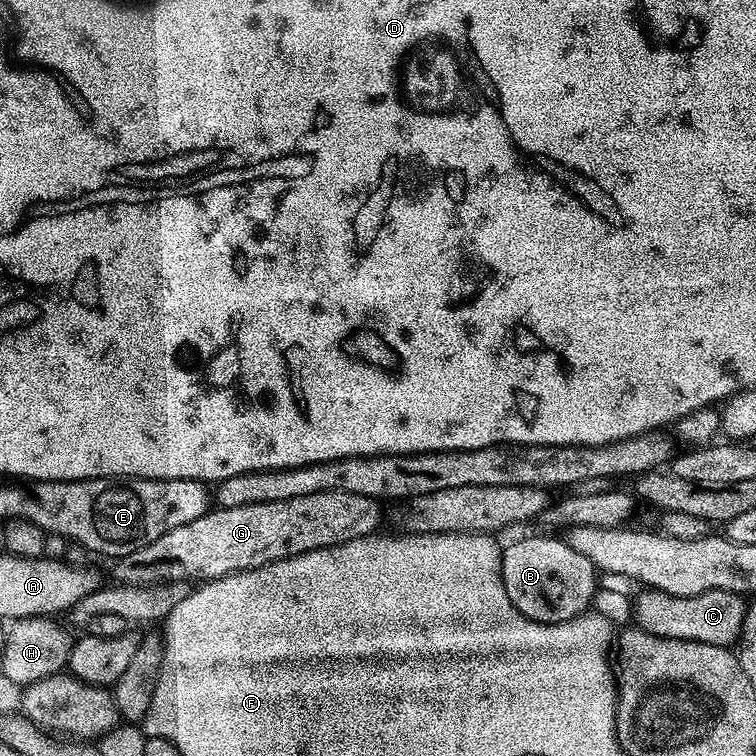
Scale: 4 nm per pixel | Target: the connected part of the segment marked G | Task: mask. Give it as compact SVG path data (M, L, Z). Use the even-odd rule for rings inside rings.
M326 490L322 494L302 494L302 498L286 498L282 502L254 502L254 506L230 506L229 508L213 507L198 518L194 518L194 522L186 522L186 526L174 526L174 530L170 530L166 534L154 538L154 542L150 542L146 546L142 546L130 554L119 557L119 559L113 563L116 565L112 568L111 579L117 584L129 584L130 586L138 586L139 588L151 588L153 584L184 584L185 582L189 582L188 580L196 580L192 582L217 580L218 578L229 576L235 572L254 570L255 568L261 568L262 566L273 564L279 560L285 560L291 556L306 554L310 550L322 550L330 546L338 546L342 542L350 542L354 538L371 536L377 531L376 526L380 522L380 508L382 508L381 501L375 500L374 498L366 498L366 494L346 494L342 490Z

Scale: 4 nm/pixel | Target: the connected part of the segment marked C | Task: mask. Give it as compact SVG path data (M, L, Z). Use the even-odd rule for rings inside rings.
M644 590L634 600L635 623L647 632L679 640L698 640L723 648L739 641L745 611L745 597L739 592L726 590L710 590L697 596L671 596L665 592Z

